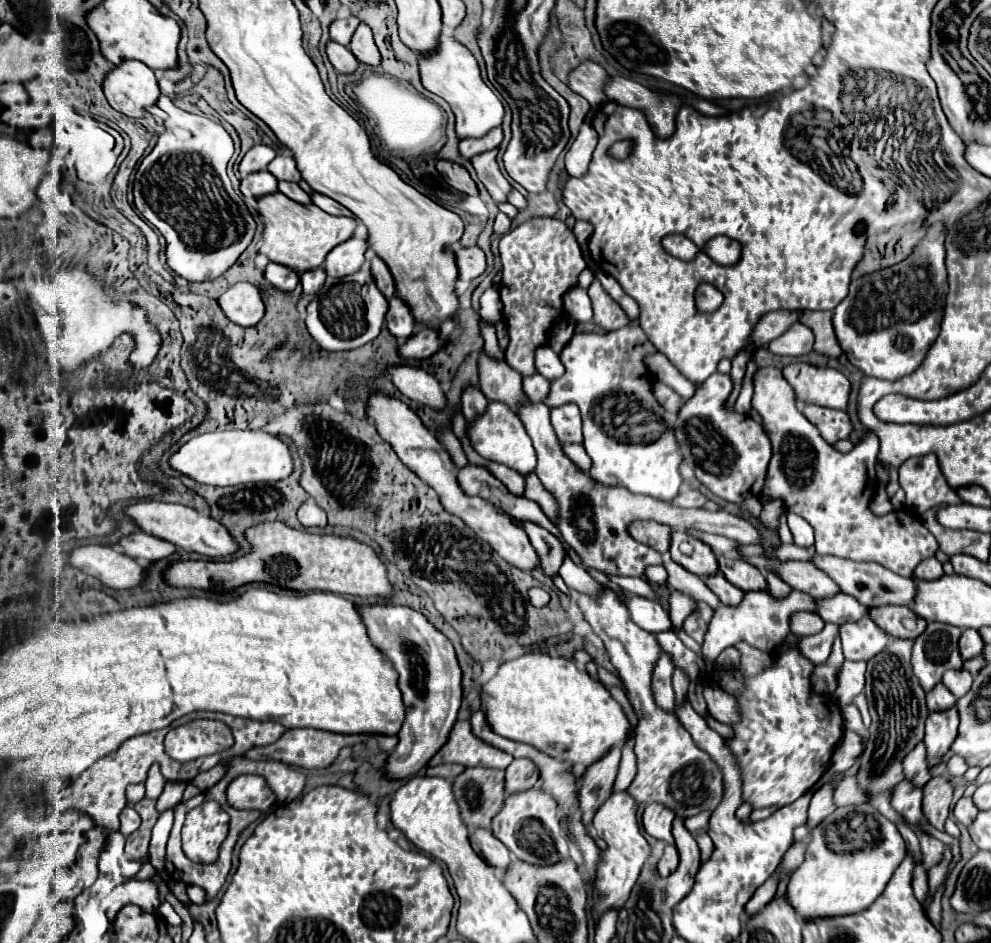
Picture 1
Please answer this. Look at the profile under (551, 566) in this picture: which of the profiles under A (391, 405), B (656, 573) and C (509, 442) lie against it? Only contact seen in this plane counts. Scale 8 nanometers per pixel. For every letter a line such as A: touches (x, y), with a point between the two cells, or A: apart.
A: touches (533, 546)
B: apart
C: apart

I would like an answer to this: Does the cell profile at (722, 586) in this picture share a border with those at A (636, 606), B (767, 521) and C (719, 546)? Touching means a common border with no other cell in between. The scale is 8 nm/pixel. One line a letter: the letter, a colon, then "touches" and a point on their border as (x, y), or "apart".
A: apart
B: apart
C: apart

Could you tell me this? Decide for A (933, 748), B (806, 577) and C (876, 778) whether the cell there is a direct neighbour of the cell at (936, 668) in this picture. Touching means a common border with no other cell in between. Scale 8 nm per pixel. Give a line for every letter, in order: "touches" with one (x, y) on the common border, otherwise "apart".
A: apart
B: apart
C: touches (912, 669)

